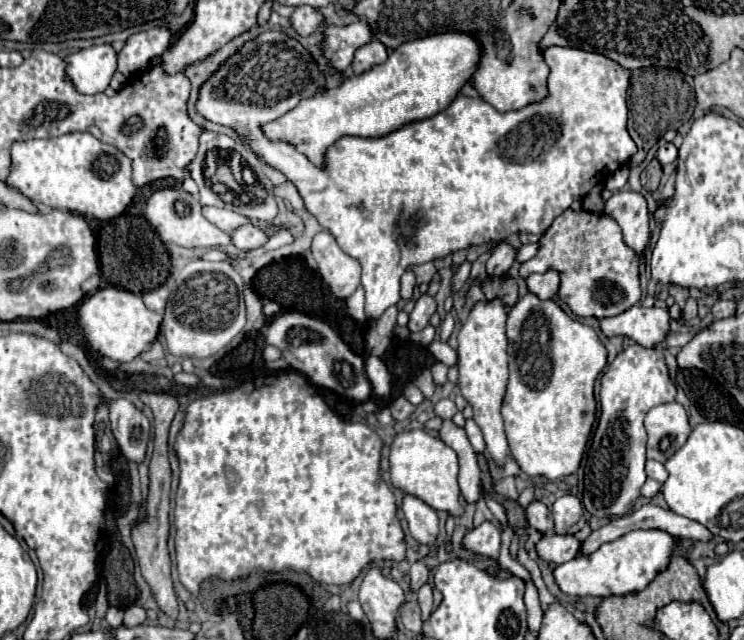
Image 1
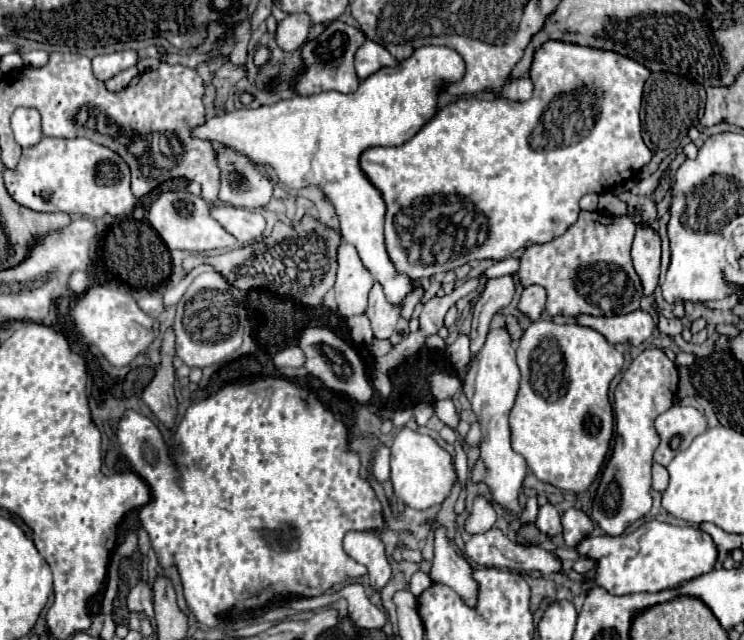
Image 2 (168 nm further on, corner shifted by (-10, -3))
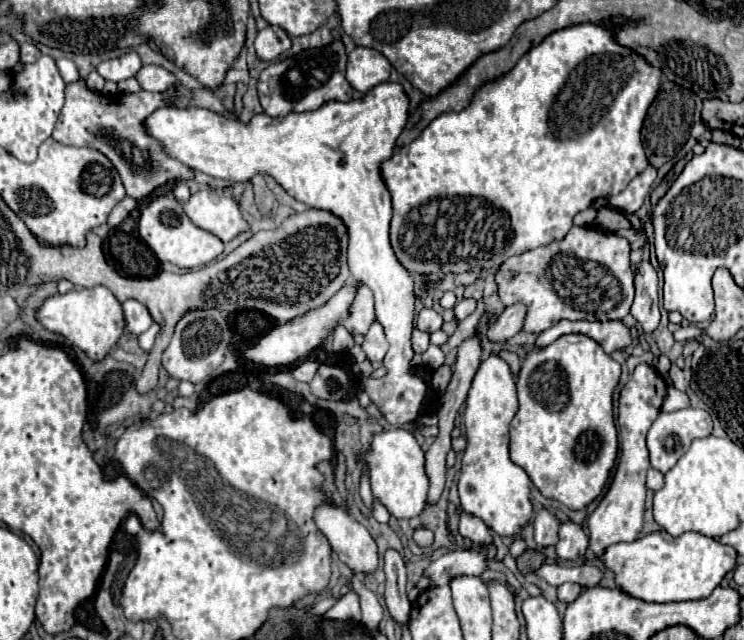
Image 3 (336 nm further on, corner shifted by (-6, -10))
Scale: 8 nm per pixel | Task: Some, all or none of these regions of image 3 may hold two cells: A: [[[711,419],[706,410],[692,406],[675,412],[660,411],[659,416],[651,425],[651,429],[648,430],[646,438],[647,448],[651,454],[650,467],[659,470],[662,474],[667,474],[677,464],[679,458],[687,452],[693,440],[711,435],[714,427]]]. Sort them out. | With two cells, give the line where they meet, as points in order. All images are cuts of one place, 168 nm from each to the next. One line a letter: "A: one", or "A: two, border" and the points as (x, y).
A: one

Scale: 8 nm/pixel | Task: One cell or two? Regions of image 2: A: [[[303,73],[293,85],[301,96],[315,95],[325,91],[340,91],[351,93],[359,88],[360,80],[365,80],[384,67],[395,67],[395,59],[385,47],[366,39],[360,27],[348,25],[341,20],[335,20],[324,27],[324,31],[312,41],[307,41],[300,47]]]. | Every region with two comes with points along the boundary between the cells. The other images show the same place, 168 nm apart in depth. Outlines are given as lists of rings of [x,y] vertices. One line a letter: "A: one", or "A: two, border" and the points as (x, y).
A: two, border (366, 39), (353, 55), (354, 69), (360, 79)

